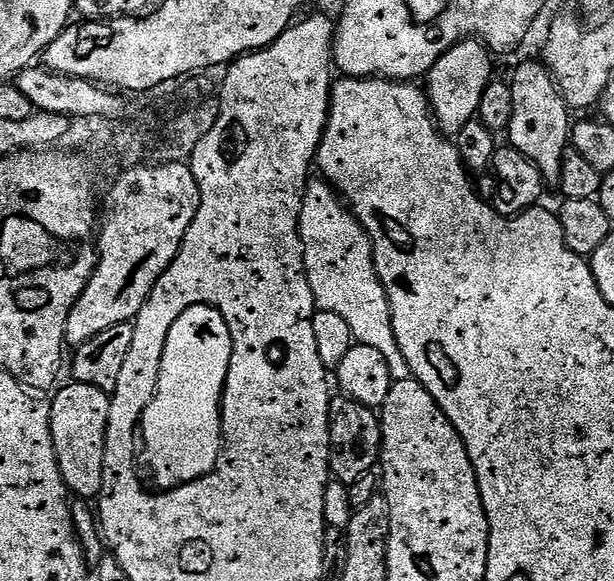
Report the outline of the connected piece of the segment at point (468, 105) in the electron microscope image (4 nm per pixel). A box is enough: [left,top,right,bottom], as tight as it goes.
[425,38,492,134]

